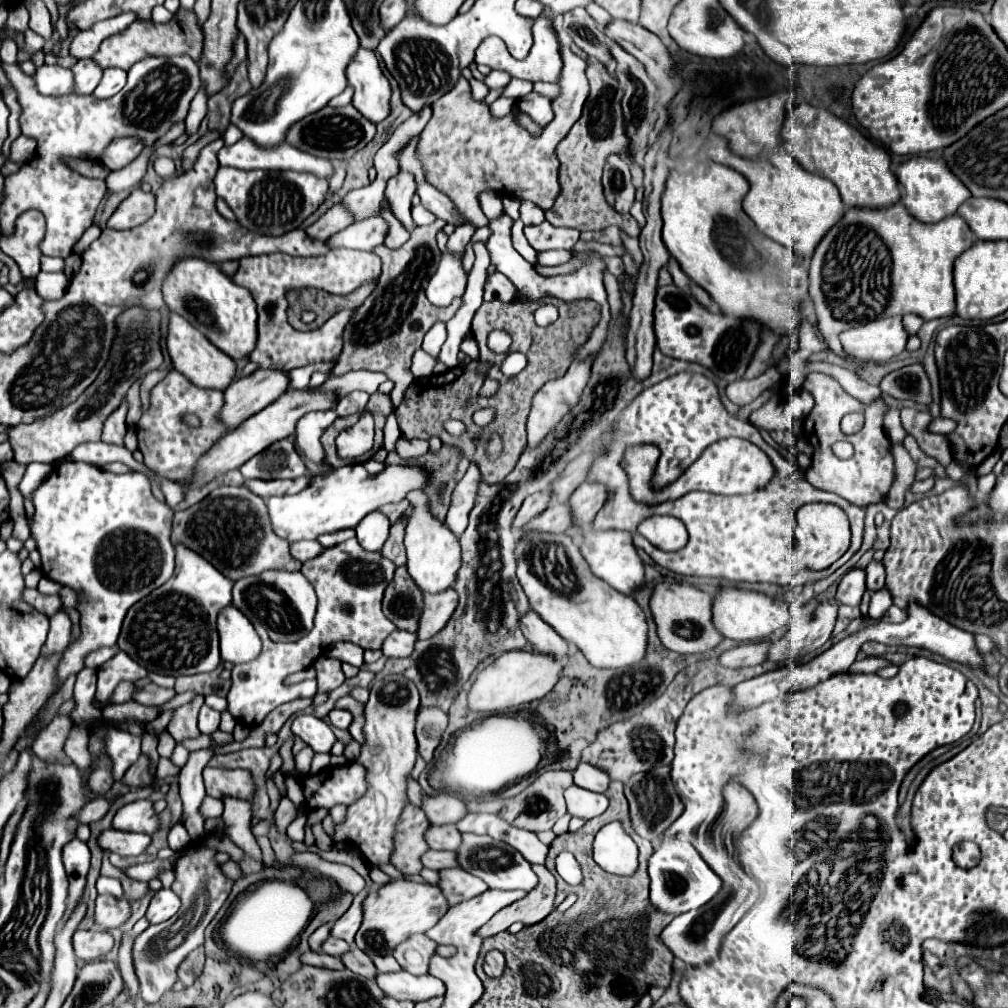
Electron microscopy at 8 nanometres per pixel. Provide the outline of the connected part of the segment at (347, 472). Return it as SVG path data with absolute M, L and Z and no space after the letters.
M361 463L336 468L333 473L315 477L309 489L295 495L273 495L265 499L273 533L285 541L315 539L323 533L333 533L339 529L355 527L365 515L379 509L383 503L401 501L409 489L421 489L425 485L425 475L419 469L385 467L377 475L369 475Z

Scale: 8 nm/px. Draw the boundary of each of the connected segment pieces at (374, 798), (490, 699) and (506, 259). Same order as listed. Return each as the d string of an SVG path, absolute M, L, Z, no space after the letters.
M387 675L371 685L371 697L365 705L365 743L361 745L361 755L357 757L357 761L367 769L367 791L361 799L347 807L345 821L333 825L331 839L335 845L345 847L351 847L353 843L363 859L373 867L391 863L397 821L409 803L407 781L419 757L415 737L417 711L419 693L409 679L401 675Z
M509 651L477 673L473 687L469 689L469 709L493 715L543 699L555 687L561 667L563 665L549 655L529 651Z
M501 213L497 219L491 219L489 221L489 229L491 229L491 235L487 239L487 251L489 251L489 257L491 257L491 265L507 275L511 279L511 283L517 287L517 299L529 299L536 301L545 296L557 297L563 301L574 301L579 299L593 299L600 305L601 318L599 323L593 327L591 335L589 337L595 337L595 353L597 349L601 347L603 339L605 339L605 333L607 333L607 323L611 319L611 313L609 313L609 303L607 303L607 291L605 291L605 285L603 285L603 273L607 269L603 257L595 251L587 251L585 253L585 263L569 273L569 275L557 275L557 277L543 277L535 271L535 267L531 263L527 263L513 247L511 243L511 225L513 225L513 219L507 215L507 213Z

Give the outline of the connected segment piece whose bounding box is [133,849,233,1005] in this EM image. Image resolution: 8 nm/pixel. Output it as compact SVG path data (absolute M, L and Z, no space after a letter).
M205 849L195 855L183 855L175 867L175 883L171 889L181 897L181 911L165 923L151 925L145 929L133 945L133 965L139 979L139 995L145 1005L155 1005L165 991L169 991L177 981L179 963L197 947L205 943L205 929L215 919L217 911L229 897L233 881L227 879L213 859L215 851Z

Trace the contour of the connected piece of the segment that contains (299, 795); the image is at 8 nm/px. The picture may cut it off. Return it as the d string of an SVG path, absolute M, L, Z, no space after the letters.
M287 779L287 787L289 787L289 797L291 801L299 801L299 807L305 807L305 795L301 789L301 783L297 783L295 779Z

